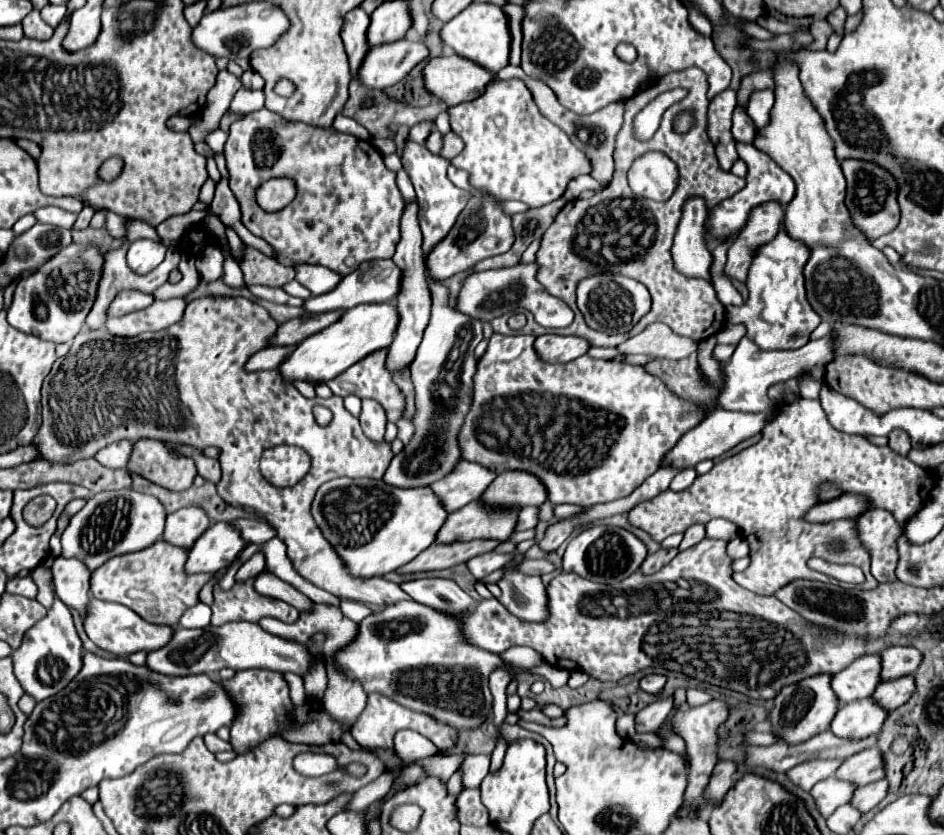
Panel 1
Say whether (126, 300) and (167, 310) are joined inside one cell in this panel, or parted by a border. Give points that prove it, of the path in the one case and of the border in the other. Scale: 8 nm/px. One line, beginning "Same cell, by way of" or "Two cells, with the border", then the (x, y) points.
Two cells, with the border (108, 318), (120, 317), (133, 311), (146, 309), (156, 299)

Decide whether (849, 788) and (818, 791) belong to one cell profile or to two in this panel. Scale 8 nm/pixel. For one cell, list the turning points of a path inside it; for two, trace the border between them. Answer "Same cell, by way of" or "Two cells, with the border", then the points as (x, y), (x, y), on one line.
Same cell, by way of (834, 789)

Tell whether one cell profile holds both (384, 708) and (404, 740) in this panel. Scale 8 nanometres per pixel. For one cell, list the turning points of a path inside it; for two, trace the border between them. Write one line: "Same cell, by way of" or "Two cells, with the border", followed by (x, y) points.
Two cells, with the border (392, 750), (395, 735), (402, 730), (417, 731), (417, 733), (424, 735), (429, 741), (432, 741), (438, 750)

